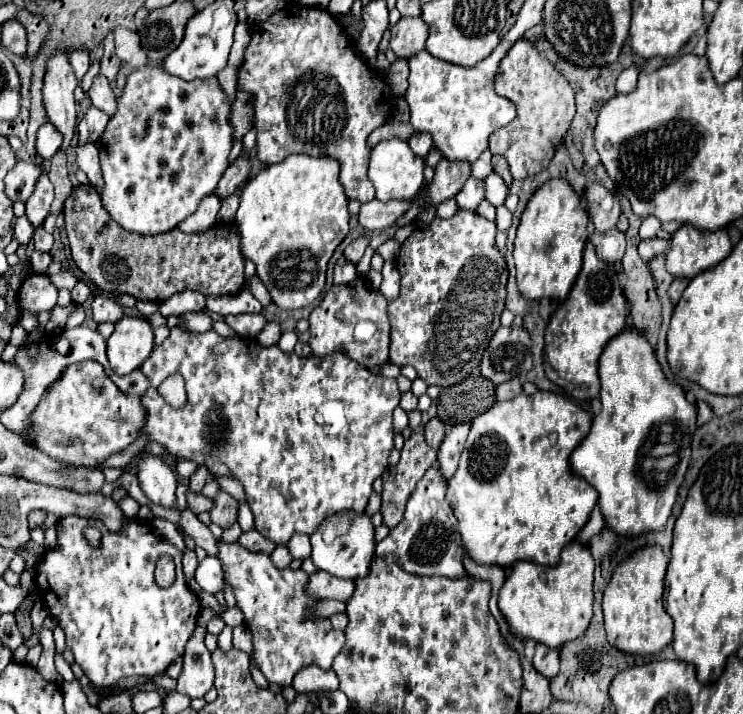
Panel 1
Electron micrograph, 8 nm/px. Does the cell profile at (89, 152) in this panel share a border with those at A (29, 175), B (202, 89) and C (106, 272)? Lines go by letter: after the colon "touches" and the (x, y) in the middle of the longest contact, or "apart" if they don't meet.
A: apart
B: touches (101, 168)
C: touches (95, 187)

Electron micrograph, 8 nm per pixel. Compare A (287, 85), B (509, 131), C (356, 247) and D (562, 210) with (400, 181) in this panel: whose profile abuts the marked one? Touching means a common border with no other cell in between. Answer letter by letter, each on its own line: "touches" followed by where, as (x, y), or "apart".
A: touches (368, 176)
B: apart
C: apart
D: apart

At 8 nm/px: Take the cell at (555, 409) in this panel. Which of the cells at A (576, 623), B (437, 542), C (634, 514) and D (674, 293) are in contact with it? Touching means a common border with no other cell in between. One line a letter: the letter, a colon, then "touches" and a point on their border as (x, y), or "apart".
A: touches (544, 564)
B: touches (455, 518)
C: touches (582, 476)
D: apart

